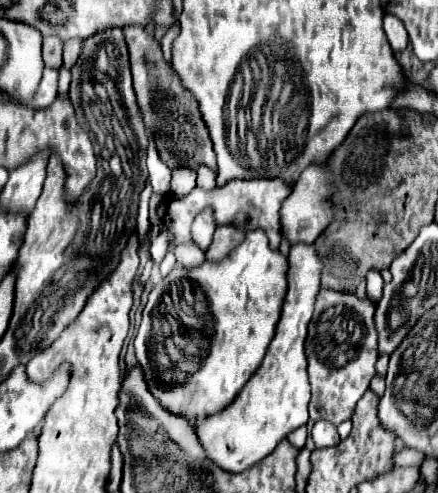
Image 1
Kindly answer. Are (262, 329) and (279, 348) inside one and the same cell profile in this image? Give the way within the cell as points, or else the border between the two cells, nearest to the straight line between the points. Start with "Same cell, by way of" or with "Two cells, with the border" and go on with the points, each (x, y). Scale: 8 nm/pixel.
Two cells, with the border (242, 388), (252, 377), (252, 374), (260, 367), (268, 346), (274, 337), (287, 292), (287, 281)

